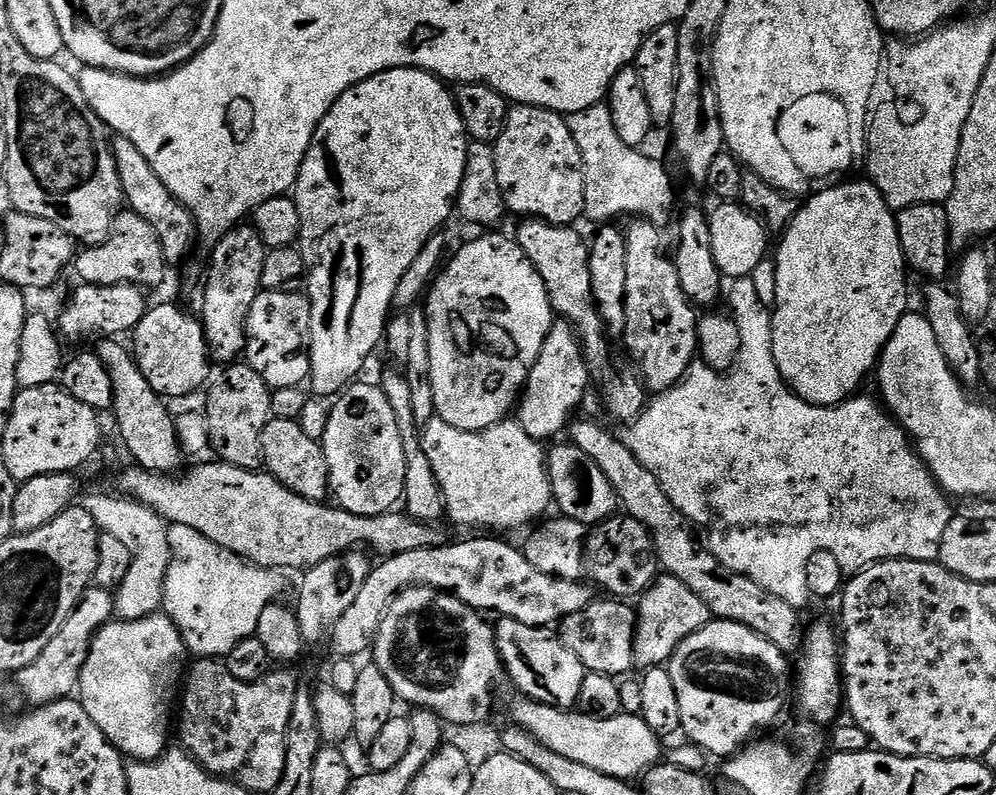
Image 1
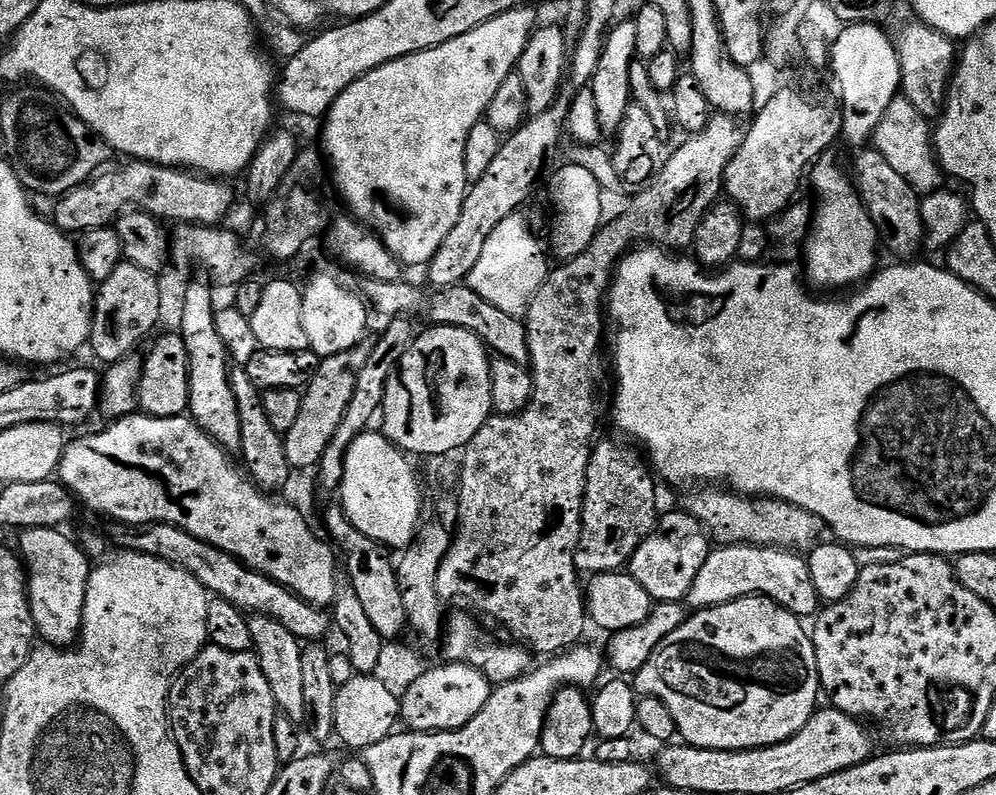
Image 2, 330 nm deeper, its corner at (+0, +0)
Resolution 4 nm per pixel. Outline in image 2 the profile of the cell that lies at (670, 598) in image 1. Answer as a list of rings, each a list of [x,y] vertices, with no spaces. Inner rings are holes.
[[[758,544],[713,547],[706,562],[702,562],[702,570],[698,570],[698,578],[694,578],[694,584],[690,586],[686,604],[689,609],[699,610],[729,604],[746,596],[773,600],[799,618],[811,617],[817,611],[818,597],[814,590],[814,578],[810,578],[807,559],[786,548],[762,548]]]

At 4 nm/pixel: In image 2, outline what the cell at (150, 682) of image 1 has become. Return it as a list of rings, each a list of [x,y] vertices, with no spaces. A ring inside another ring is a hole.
[[[25,528],[19,533],[18,547],[26,569],[26,595],[36,635],[45,645],[62,649],[75,645],[81,635],[83,604],[90,573],[88,553],[66,533],[59,528]]]

